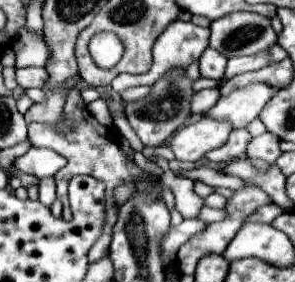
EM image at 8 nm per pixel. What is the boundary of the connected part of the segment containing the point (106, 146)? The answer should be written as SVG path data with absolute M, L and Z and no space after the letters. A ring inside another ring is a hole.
M71 89L69 97L67 97L65 121L69 123L69 131L65 131L65 133L59 133L59 131L55 131L55 127L49 127L45 123L31 123L29 125L29 139L31 139L33 147L51 149L51 151L55 151L55 153L59 153L61 157L67 159L67 165L63 169L59 169L57 175L53 175L55 183L57 183L57 199L63 203L63 219L65 221L71 219L71 209L69 209L69 199L67 199L67 183L69 183L69 179L73 175L93 175L95 179L101 179L105 183L105 187L107 187L107 221L105 221L105 231L103 231L101 239L93 245L93 249L89 251L89 263L95 263L95 261L99 261L99 259L109 255L111 233L113 233L113 225L117 221L117 203L115 203L113 191L119 185L135 183L137 191L145 191L145 193L153 195L153 199L163 199L163 195L161 195L163 183L159 181L157 175L143 171L141 167L137 167L137 163L131 163L127 159L127 155L123 153L119 141L115 137L111 137L109 129L99 125L99 121L87 111L87 107L85 107L85 103L83 103L83 99L79 95L79 89Z

